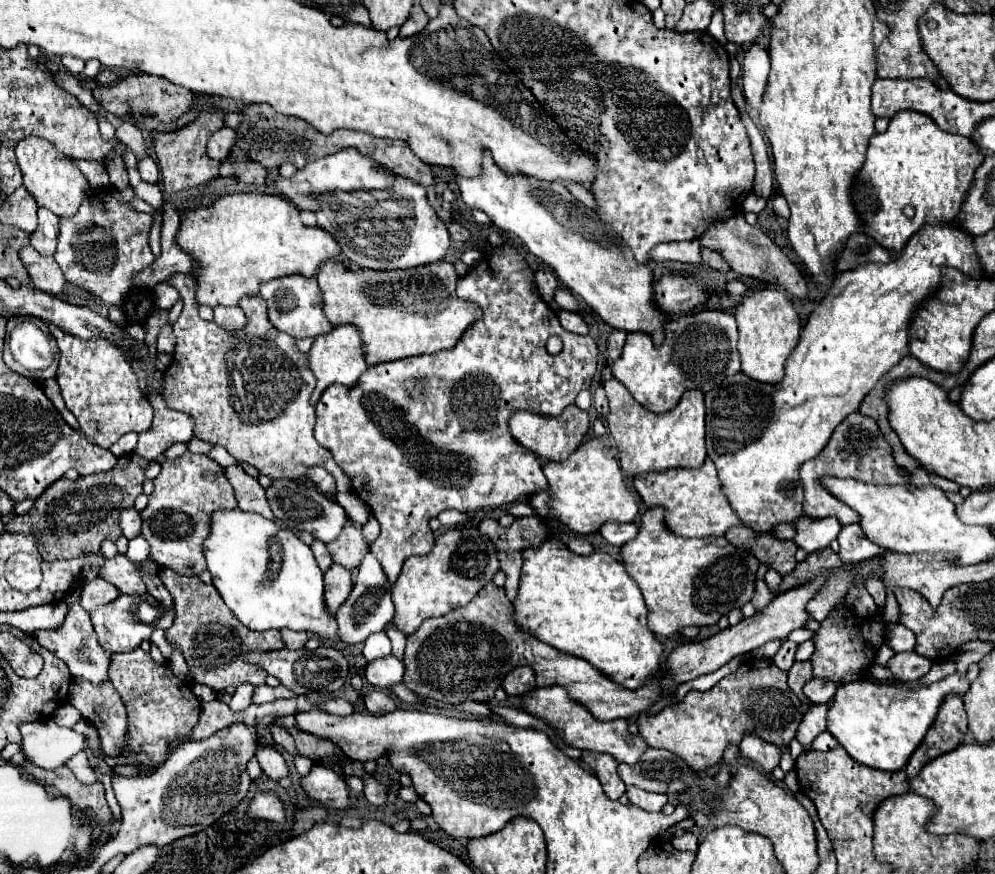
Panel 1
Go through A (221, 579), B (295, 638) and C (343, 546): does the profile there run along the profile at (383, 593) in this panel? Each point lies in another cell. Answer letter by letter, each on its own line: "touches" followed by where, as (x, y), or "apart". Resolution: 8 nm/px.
A: touches (337, 628)
B: apart
C: touches (360, 563)

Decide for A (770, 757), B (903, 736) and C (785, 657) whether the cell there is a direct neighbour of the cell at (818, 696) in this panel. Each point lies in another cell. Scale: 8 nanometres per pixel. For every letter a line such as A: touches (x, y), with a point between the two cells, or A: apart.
A: apart
B: touches (834, 695)
C: apart

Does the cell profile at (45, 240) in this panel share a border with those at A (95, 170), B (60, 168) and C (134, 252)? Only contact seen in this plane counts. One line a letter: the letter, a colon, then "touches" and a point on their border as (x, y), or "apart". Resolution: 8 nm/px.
A: apart
B: touches (50, 211)
C: touches (58, 236)

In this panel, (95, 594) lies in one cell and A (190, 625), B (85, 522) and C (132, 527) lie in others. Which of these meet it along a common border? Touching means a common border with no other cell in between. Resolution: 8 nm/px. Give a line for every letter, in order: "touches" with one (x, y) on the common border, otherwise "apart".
A: apart
B: apart
C: apart

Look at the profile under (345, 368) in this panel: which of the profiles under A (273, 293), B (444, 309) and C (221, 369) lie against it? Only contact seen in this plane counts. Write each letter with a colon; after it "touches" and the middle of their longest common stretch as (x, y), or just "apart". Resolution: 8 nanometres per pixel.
A: touches (324, 334)
B: touches (360, 338)
C: touches (314, 378)

